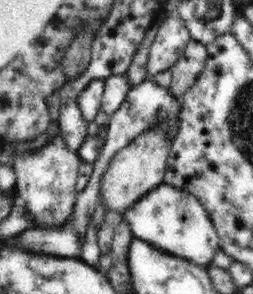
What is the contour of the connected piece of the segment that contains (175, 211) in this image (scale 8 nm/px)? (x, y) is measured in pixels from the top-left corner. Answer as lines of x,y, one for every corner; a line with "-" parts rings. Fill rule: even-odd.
164,182
134,202
123,216
137,239
201,267
212,265
214,255
221,249
220,237
202,202
194,194

